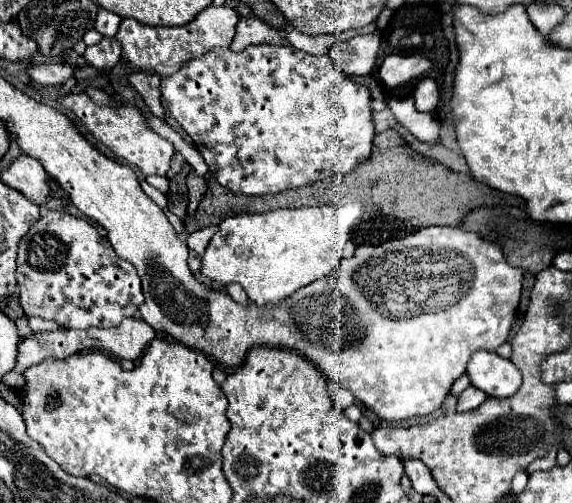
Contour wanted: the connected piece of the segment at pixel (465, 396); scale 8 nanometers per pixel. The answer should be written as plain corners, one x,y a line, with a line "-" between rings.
469,385
469,387
459,395
457,411
473,411
473,409
477,409
485,399
487,399
487,395
485,395
481,389

